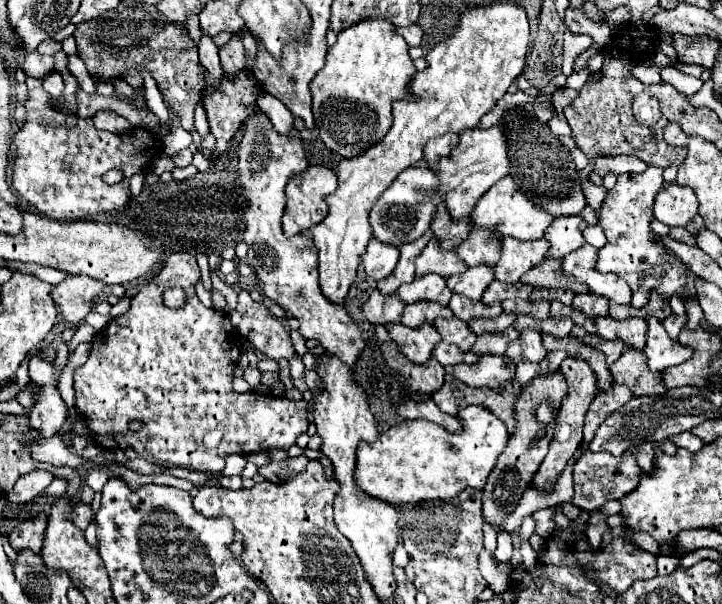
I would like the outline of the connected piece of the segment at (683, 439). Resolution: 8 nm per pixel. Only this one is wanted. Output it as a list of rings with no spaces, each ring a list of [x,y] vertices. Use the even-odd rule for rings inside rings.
[[[684,431],[684,433],[680,433],[680,435],[672,435],[670,441],[672,441],[676,447],[684,447],[684,449],[688,449],[688,451],[692,451],[692,453],[700,451],[702,445],[704,445],[704,443],[702,443],[696,435],[692,435],[690,431]]]

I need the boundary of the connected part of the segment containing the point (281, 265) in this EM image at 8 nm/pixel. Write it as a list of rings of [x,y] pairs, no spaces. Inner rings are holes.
[[[256,109],[244,121],[244,137],[240,141],[240,179],[244,185],[244,195],[248,197],[248,211],[244,213],[246,219],[246,233],[244,241],[248,243],[248,257],[246,261],[254,267],[262,293],[290,311],[300,323],[300,333],[304,339],[316,339],[330,355],[338,357],[342,363],[354,369],[360,353],[366,347],[366,341],[360,333],[360,327],[354,323],[350,313],[328,301],[318,285],[318,255],[312,239],[298,237],[284,237],[282,233],[282,213],[286,205],[284,187],[288,179],[308,167],[304,159],[304,149],[298,133],[294,131],[290,137],[284,137],[274,131],[270,119]]]

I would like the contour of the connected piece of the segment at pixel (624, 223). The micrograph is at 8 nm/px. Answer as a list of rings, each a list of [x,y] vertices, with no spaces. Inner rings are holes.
[[[648,167],[642,173],[622,173],[616,181],[616,187],[608,191],[608,197],[600,209],[600,227],[606,231],[608,243],[600,249],[596,269],[616,273],[630,285],[632,307],[644,307],[652,291],[658,291],[666,297],[672,297],[674,293],[678,293],[680,297],[696,295],[696,275],[692,275],[692,271],[688,271],[688,267],[684,267],[680,259],[668,255],[662,245],[654,243],[654,233],[650,229],[650,221],[654,217],[652,203],[662,189],[662,183],[662,169],[656,167]],[[656,269],[660,269],[662,273],[658,275]]]

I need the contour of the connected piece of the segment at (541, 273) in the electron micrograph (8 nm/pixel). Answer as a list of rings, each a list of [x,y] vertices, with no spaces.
[[[544,259],[538,267],[532,267],[522,275],[522,283],[530,283],[534,287],[562,287],[560,259]]]

